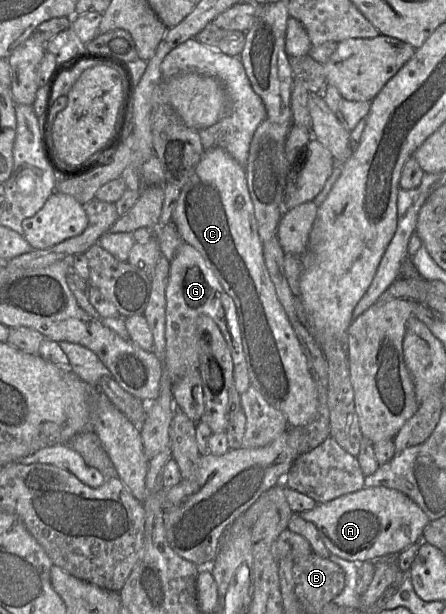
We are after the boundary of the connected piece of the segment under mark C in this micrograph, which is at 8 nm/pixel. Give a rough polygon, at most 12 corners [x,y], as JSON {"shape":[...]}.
{"shape":[[207,149],[172,219],[233,300],[289,427],[317,386],[270,279],[245,167]]}

